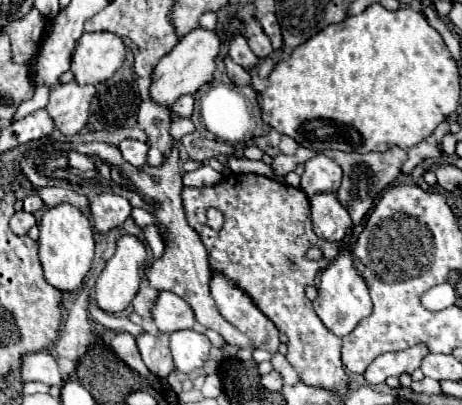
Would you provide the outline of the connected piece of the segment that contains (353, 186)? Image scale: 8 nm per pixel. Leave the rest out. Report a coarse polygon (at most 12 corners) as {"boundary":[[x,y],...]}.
{"boundary":[[324,150],[343,169],[337,197],[355,225],[397,179],[407,153]]}

